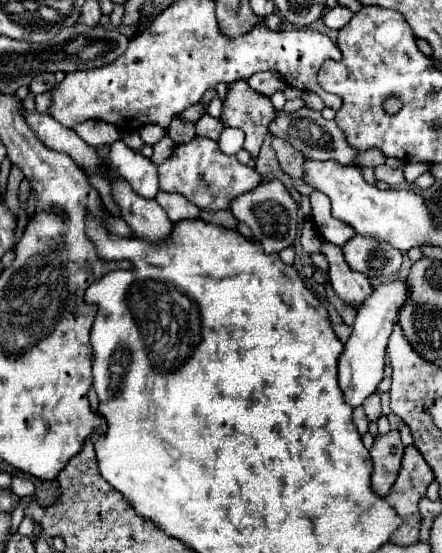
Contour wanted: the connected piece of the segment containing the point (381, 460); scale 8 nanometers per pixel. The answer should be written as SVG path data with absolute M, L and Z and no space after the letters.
M390 430L388 434L376 436L370 448L370 456L374 460L372 486L380 496L386 496L392 484L396 482L400 462L404 456L404 444L400 440L398 430Z

